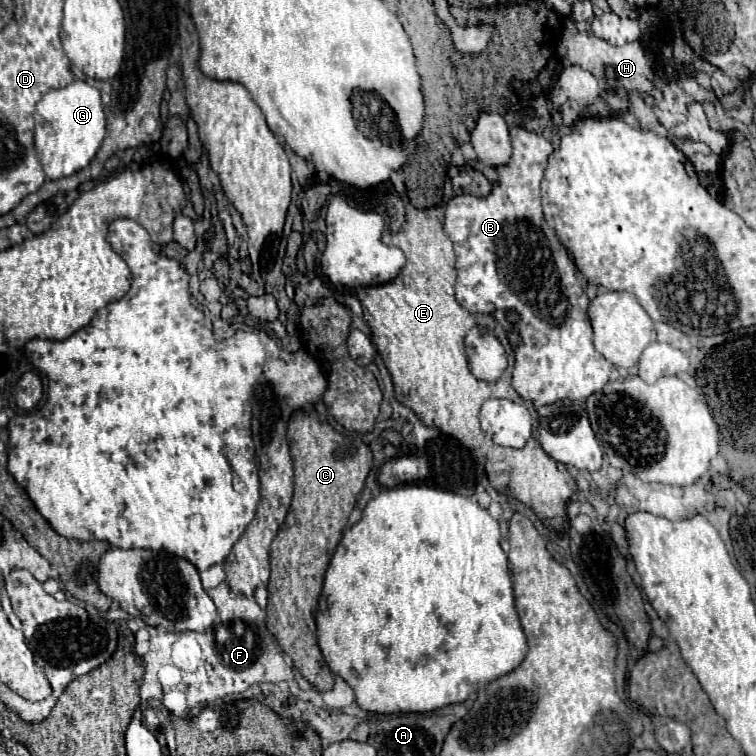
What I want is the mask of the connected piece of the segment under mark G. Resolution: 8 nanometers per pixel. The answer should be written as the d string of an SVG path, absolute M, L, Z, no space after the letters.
M73 81L63 89L43 95L33 113L35 119L35 151L49 179L69 177L91 163L106 133L106 116L101 93L85 81Z

